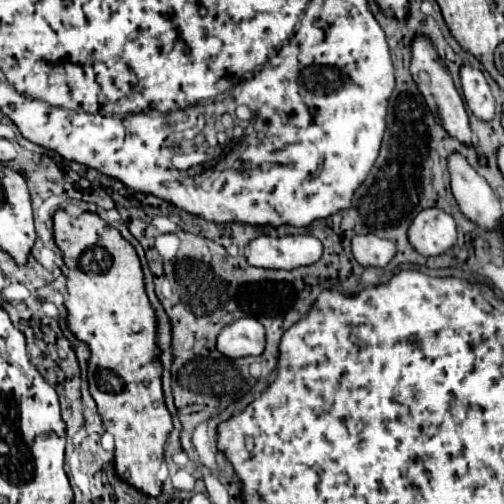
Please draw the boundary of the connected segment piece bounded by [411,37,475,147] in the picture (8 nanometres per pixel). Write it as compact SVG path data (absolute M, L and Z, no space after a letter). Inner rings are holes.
M415 37L413 41L413 59L411 59L411 75L413 75L413 81L417 83L417 89L421 91L427 107L431 109L433 117L437 119L437 123L441 123L441 127L445 127L445 131L455 137L457 141L461 141L463 145L467 147L473 147L475 145L475 139L473 139L473 131L469 129L469 117L467 117L467 109L465 109L465 103L459 95L459 91L455 89L453 85L453 79L447 71L447 67L439 61L439 55L433 47L433 43L427 39L427 37Z

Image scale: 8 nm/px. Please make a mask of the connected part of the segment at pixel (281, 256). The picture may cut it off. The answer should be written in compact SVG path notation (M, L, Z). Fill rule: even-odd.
M309 233L269 237L261 235L247 245L247 261L263 269L295 269L321 259L323 245Z

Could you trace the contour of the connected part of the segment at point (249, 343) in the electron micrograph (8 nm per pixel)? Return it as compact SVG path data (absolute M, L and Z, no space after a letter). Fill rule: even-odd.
M253 317L239 319L219 333L217 349L227 357L261 355L265 349L265 327Z

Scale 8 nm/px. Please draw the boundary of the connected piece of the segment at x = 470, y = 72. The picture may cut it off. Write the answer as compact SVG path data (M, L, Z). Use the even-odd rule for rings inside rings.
M463 65L461 85L467 107L473 111L473 115L483 121L491 121L495 117L495 101L483 73L471 65Z

